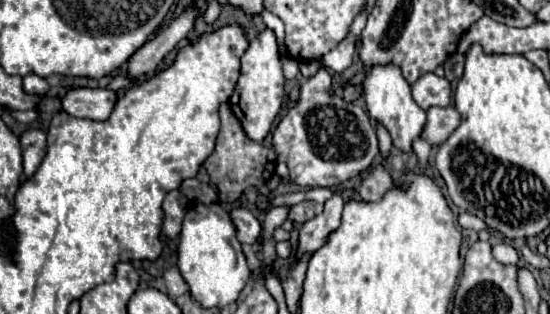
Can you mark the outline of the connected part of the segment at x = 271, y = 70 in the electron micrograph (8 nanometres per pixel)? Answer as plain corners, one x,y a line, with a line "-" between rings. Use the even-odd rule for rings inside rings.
264,29
250,41
248,49
244,51
240,59
240,77
238,77
234,95
230,97
232,111
252,141
262,141
270,133
272,123
282,109
284,83
286,79
282,75
282,63
280,63
274,31

